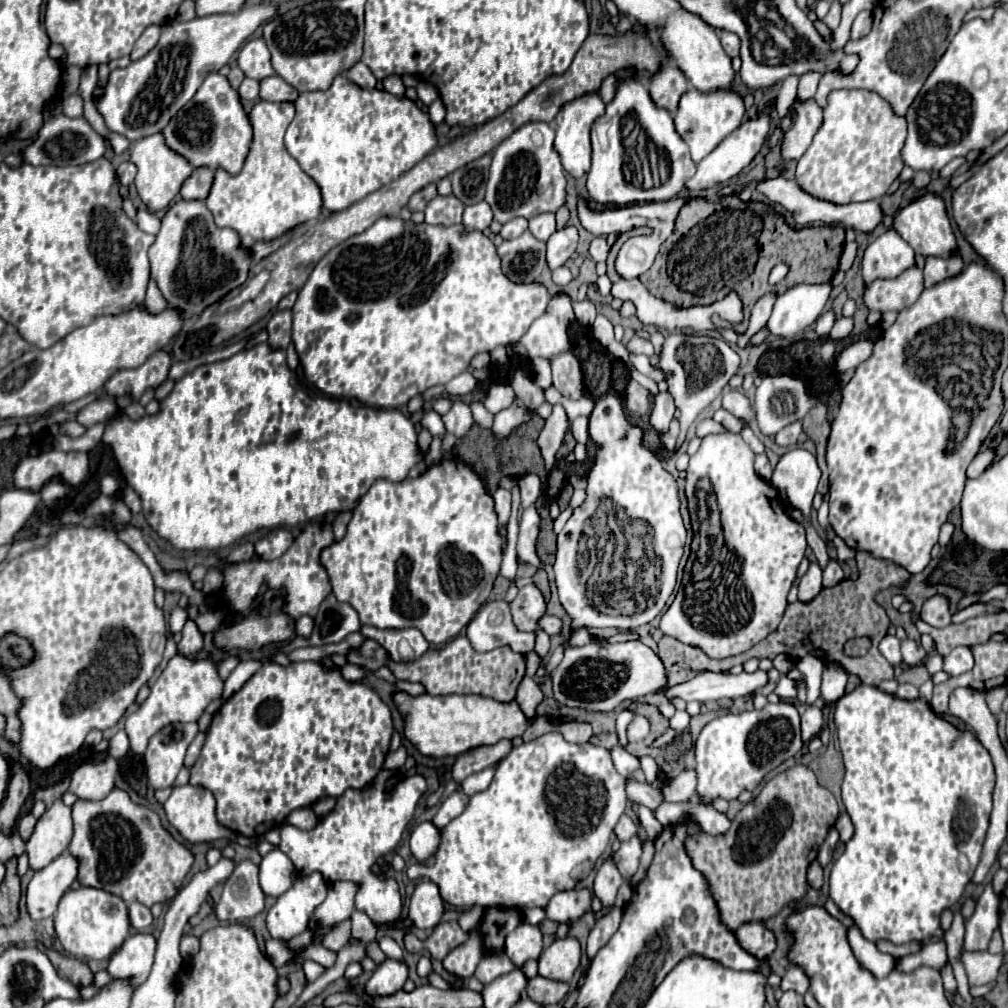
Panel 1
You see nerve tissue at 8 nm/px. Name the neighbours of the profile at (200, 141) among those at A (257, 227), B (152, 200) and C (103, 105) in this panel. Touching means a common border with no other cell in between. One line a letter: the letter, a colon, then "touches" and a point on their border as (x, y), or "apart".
A: touches (247, 154)
B: touches (175, 151)
C: touches (190, 99)

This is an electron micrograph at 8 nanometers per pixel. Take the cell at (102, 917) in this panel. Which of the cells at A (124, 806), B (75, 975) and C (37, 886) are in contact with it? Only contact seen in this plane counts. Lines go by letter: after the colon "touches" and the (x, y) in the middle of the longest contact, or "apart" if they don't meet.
A: touches (107, 891)
B: touches (76, 957)
C: touches (58, 903)

